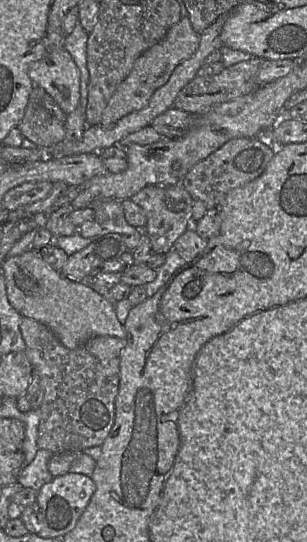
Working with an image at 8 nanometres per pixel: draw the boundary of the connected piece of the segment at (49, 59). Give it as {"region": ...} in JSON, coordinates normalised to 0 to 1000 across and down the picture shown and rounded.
{"region":[[[208,87],[166,98],[147,92],[147,103],[111,114],[91,135],[107,155],[163,175],[215,212],[251,199],[261,131]]]}

